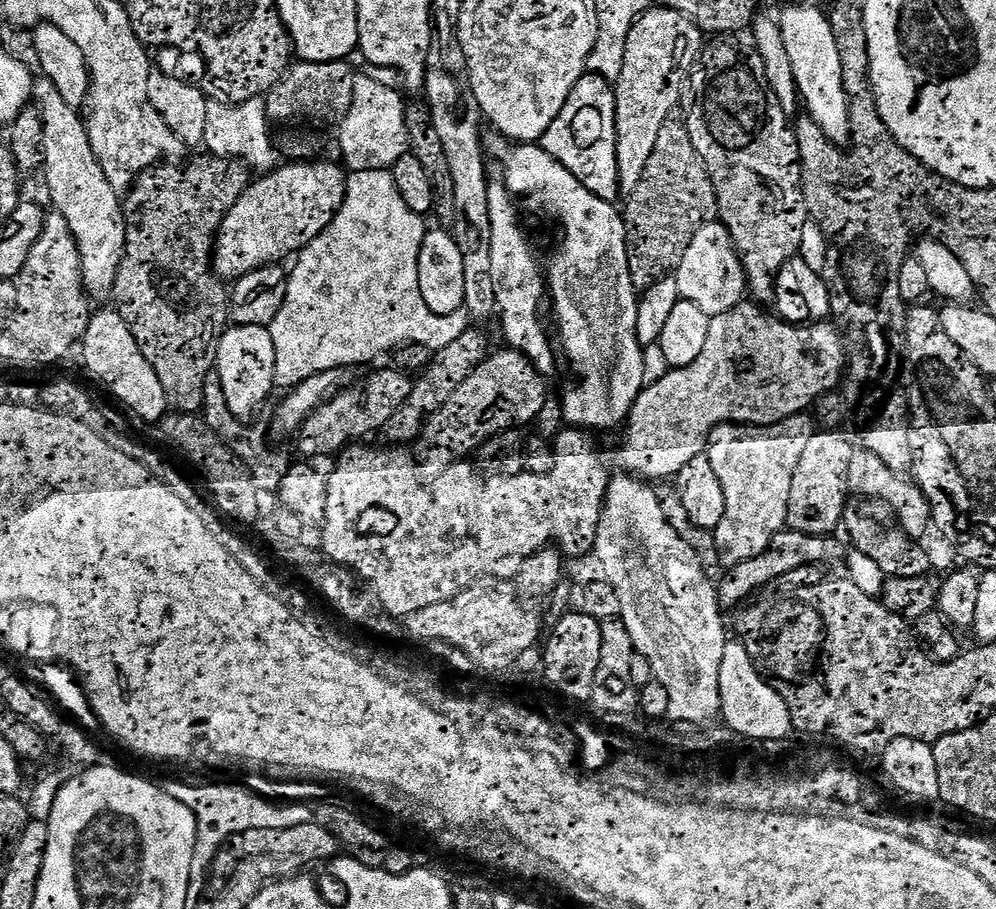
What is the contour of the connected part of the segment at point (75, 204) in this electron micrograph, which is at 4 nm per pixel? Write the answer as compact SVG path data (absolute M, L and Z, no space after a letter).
M45 78L37 79L34 84L34 100L39 107L45 128L42 176L48 183L48 196L52 199L51 207L60 212L62 218L66 218L66 222L70 222L70 234L74 234L74 242L82 258L82 278L89 297L93 301L104 299L107 301L114 290L118 266L122 266L126 246L126 222L121 193L116 192L114 186L110 186L110 182L106 182L106 174L102 174L102 166L98 166L98 158L94 158L94 150L90 150L87 123L77 109L66 104L54 82Z

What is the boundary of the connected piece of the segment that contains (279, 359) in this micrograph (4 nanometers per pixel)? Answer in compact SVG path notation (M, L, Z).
M362 170L361 172L353 172L348 176L346 194L338 214L330 222L330 226L326 226L326 230L322 230L322 234L318 234L318 238L314 238L314 242L307 244L295 257L296 265L290 268L288 272L286 302L282 302L282 310L278 310L278 318L274 318L274 322L270 326L274 338L274 350L276 351L274 354L274 382L277 389L291 390L296 385L306 382L306 378L326 370L351 369L352 364L368 364L371 360L378 359L383 352L388 352L391 348L400 348L403 344L417 344L420 348L439 350L449 346L450 342L457 341L462 334L469 330L470 321L467 312L461 310L439 316L434 314L422 300L422 292L419 290L419 282L416 279L416 262L418 242L424 239L426 233L424 223L425 221L417 212L412 212L410 206L406 206L406 202L402 202L402 194L398 194L398 186L394 186L391 171Z

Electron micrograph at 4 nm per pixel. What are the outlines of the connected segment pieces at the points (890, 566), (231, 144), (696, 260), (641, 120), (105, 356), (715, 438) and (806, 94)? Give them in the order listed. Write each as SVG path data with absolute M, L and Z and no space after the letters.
M852 498L848 505L844 507L843 531L848 531L848 536L852 539L852 545L857 551L860 551L882 569L887 577L897 576L898 578L918 578L919 576L928 576L931 573L932 560L928 557L928 552L924 548L916 548L917 541L908 535L908 532L902 526L900 514L887 499L884 498Z
M263 99L247 100L241 104L223 104L209 100L203 147L213 156L241 160L253 173L267 174L278 167L278 148L268 127L268 106Z
M719 220L707 223L691 239L674 274L681 299L698 306L710 318L741 303L747 291L743 259L735 249L729 230Z
M659 6L649 7L634 22L630 30L630 38L626 38L626 58L622 62L622 74L614 81L616 93L616 153L618 154L618 178L620 191L627 194L642 182L642 174L646 170L646 161L654 151L654 141L658 139L658 130L662 130L662 122L677 111L680 95L686 92L686 81L692 68L700 59L706 44L705 33L686 14L678 10L670 10Z
M119 311L100 312L91 317L88 329L82 341L84 348L84 364L92 376L97 376L130 411L144 420L160 422L169 411L166 390L162 390L162 382L158 382L158 374L154 374L154 366L146 362L134 334L130 334L130 326L122 319Z
M808 414L767 426L720 424L710 434L706 455L726 494L726 514L722 514L722 522L714 529L716 555L721 565L758 558L772 545L772 539L785 531L794 470L798 470L798 462L813 434L814 420Z
M790 6L782 14L779 13L780 29L786 43L786 54L790 57L793 67L795 84L799 88L801 101L807 115L815 122L823 133L835 144L844 146L851 141L852 123L849 118L849 102L842 82L841 55L838 54L837 40L834 38L832 24L827 13L821 8L812 6Z

